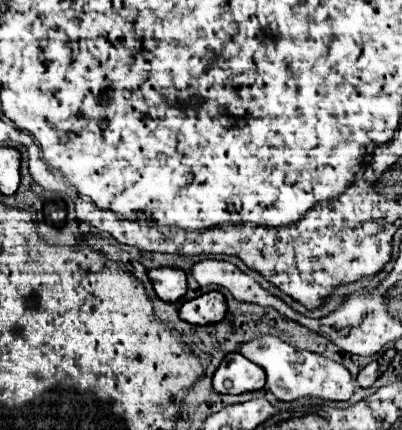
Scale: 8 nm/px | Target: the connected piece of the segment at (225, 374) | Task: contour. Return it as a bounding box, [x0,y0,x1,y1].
[214,352,266,394]

